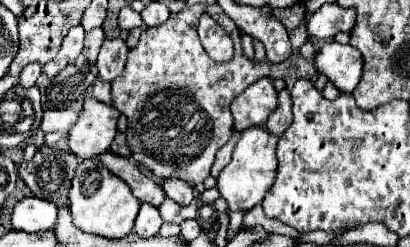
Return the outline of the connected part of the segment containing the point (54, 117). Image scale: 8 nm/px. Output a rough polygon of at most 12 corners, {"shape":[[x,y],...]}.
{"shape":[[85,94],[65,110],[47,110],[41,132],[67,134],[81,116]]}

